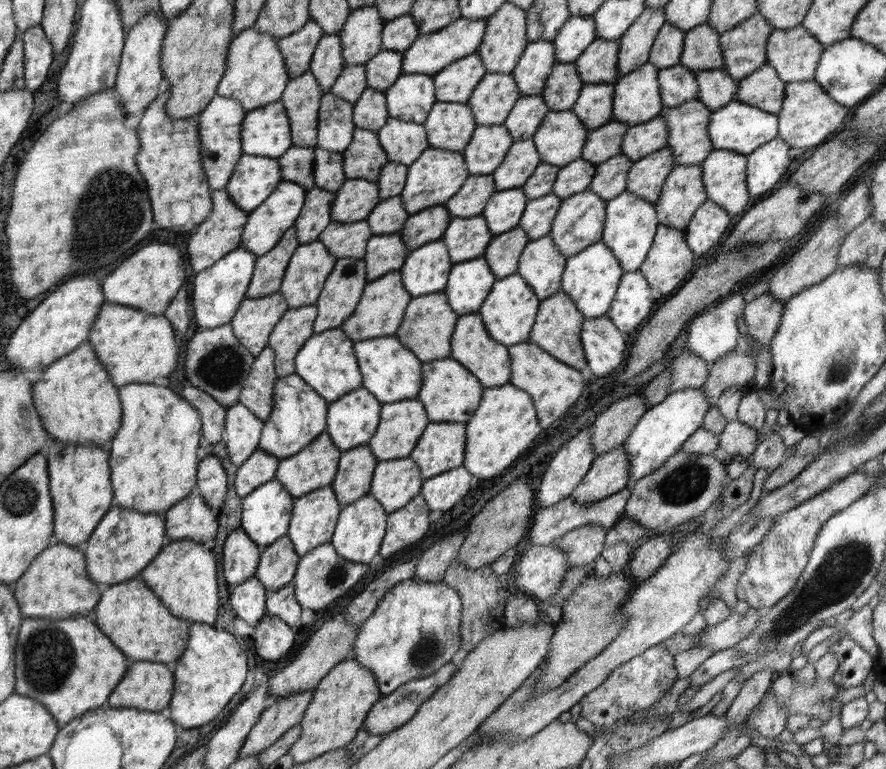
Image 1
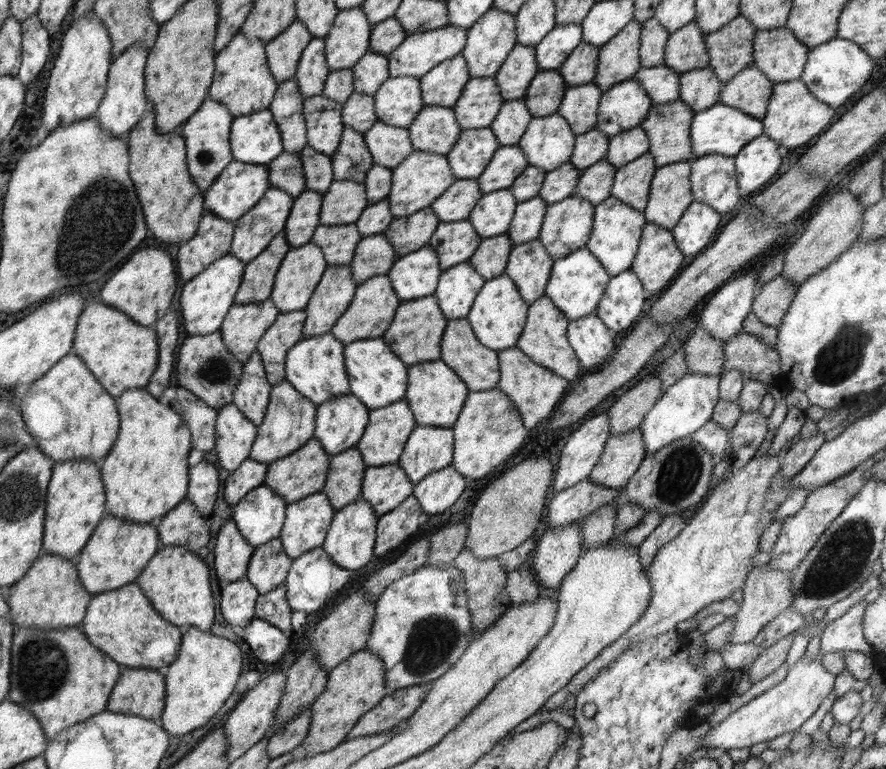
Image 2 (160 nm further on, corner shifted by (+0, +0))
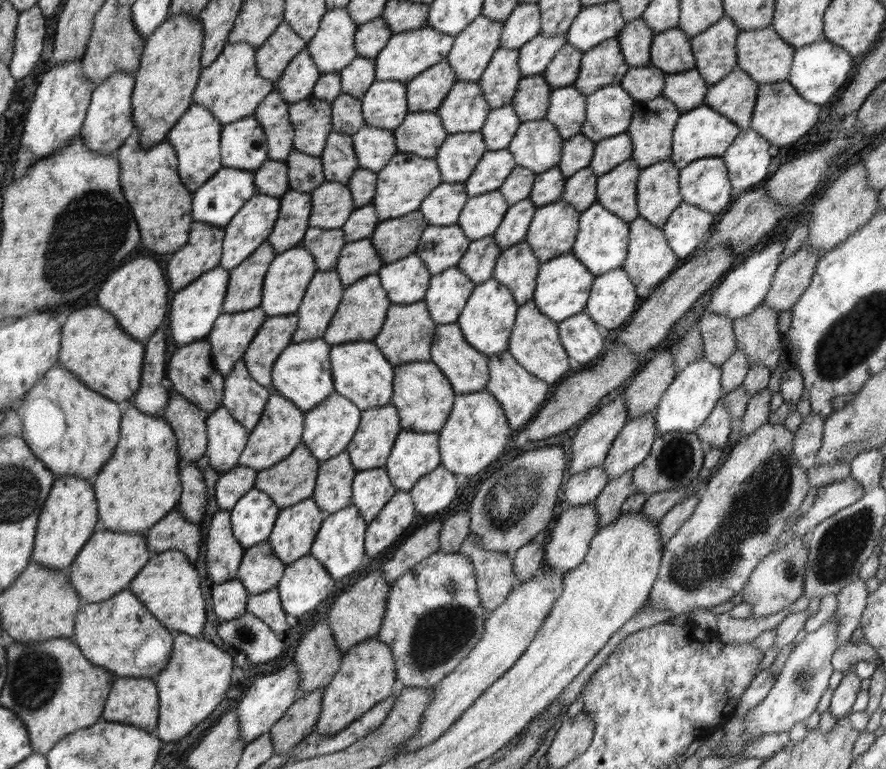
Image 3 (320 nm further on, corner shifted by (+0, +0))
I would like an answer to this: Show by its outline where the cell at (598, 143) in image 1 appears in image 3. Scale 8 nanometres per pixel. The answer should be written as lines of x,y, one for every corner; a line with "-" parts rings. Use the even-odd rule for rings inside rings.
583,134
571,136
562,143
562,154
557,167
567,179
575,172
589,166
594,156
596,142
586,138

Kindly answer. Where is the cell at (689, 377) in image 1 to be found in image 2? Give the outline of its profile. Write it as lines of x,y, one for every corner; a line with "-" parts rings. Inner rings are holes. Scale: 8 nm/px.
697,327
682,350
686,361
686,374
720,377
724,364
723,342
710,338
706,329

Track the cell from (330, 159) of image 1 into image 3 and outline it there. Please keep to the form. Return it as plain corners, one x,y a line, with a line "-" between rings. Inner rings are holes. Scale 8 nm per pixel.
294,148
285,163
288,165
287,177
292,190
311,193
326,181
320,157
304,154

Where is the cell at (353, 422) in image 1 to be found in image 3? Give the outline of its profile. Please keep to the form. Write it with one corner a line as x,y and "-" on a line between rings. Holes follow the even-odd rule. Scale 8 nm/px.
334,391
322,400
320,404
317,404
313,409
305,413
302,443
320,463
341,454
350,445
352,438
354,438
354,433
361,419
361,412
362,410
352,401

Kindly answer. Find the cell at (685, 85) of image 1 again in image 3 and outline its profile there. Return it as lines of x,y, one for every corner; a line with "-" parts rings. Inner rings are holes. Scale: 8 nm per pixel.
652,66
630,67
620,85
637,102
649,101
662,95
665,72

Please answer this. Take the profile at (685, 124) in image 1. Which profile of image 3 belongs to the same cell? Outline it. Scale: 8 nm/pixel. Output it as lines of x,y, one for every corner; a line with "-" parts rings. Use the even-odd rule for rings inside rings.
663,95
649,101
636,103
632,120
626,132
633,142
631,159
636,161
640,168
643,169
654,163
667,161
670,158
673,130
681,114
678,111
678,106

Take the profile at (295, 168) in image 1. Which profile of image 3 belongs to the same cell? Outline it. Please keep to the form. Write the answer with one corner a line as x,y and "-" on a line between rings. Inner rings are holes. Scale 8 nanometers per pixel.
265,160
254,172
257,192
276,198
290,190
287,177
288,165
285,161

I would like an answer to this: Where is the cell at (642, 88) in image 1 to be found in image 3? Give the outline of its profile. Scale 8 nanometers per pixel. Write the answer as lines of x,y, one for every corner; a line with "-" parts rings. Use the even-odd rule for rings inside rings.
620,84
603,86
585,97
586,118
581,134
597,143
626,132
637,101

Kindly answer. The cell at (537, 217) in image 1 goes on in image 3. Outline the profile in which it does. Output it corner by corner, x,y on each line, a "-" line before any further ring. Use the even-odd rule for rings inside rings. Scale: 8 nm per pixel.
529,198
509,206
500,226
493,234
494,240
502,250
525,240
536,209

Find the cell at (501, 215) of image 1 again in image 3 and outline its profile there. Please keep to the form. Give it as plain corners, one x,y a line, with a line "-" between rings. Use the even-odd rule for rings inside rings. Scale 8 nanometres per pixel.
499,190
469,197
459,214
457,225
470,240
493,235
509,209

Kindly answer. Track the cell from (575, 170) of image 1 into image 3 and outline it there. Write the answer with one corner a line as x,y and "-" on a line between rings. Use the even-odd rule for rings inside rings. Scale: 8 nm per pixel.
553,166
543,173
537,173
532,192
529,194
529,199
536,207
544,206
560,200
564,185
566,182
565,176
557,166

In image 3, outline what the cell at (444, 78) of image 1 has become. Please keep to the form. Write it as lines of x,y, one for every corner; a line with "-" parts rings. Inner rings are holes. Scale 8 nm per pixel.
447,59
441,60
409,80
406,85
409,112
436,111
456,82

